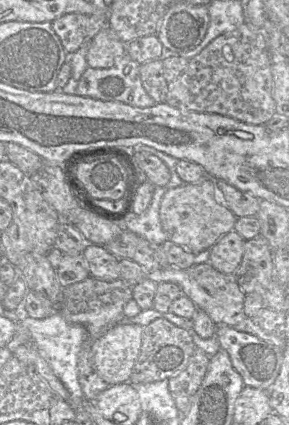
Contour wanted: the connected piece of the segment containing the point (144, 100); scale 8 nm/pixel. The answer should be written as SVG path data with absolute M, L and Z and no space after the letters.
M90 40L85 41L75 53L68 53L68 61L71 64L71 77L62 88L62 92L69 95L90 97L102 101L123 102L134 107L151 107L155 101L144 89L140 75L140 64L134 61L128 54L125 54L111 68L88 67L86 56Z

